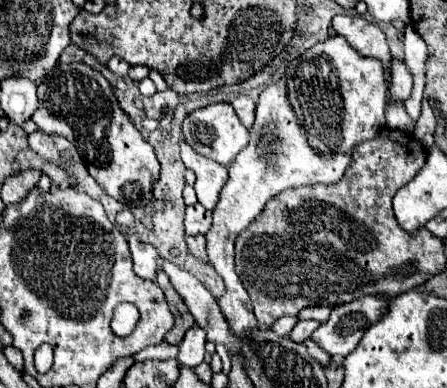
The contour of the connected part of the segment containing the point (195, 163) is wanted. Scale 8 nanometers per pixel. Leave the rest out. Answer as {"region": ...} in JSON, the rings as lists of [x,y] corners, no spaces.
{"region":[[[184,140],[180,142],[180,152],[182,152],[182,160],[184,160],[186,168],[192,168],[196,175],[194,190],[198,202],[204,208],[212,210],[216,206],[220,191],[228,179],[226,166],[202,156],[202,154],[198,154]]]}

